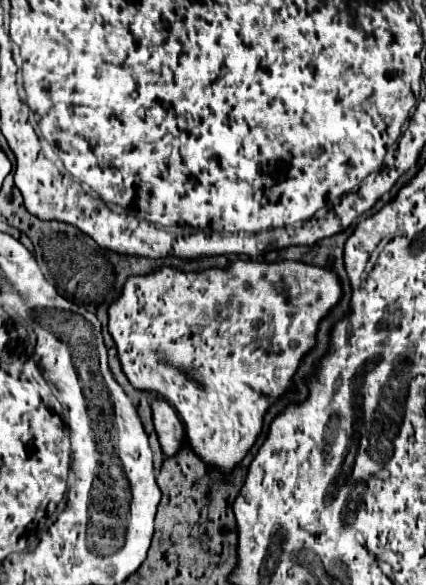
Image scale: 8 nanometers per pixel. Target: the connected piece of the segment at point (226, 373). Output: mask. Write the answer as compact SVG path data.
M284 260L278 261L276 264L234 262L228 270L208 268L208 270L192 272L192 274L184 274L184 272L174 270L174 268L162 268L158 272L148 274L148 276L132 276L132 278L128 278L128 282L124 284L122 296L108 310L108 314L110 314L108 330L110 330L110 334L112 334L114 342L116 342L118 356L120 356L120 362L122 362L122 370L128 376L128 380L136 388L140 388L140 390L154 390L164 400L168 400L174 406L174 410L178 412L178 416L182 418L182 422L186 426L188 442L192 444L196 454L202 456L202 460L206 464L212 464L212 466L216 466L216 468L220 468L224 472L230 472L246 456L246 452L252 448L252 444L256 442L256 436L262 430L264 412L270 408L270 404L278 396L282 396L290 388L292 376L294 376L294 372L298 368L300 358L314 346L314 334L316 334L316 326L318 326L320 318L324 318L326 312L332 306L338 304L340 296L342 296L340 282L338 282L338 276L332 270L316 268L316 266L304 266L302 261Z

